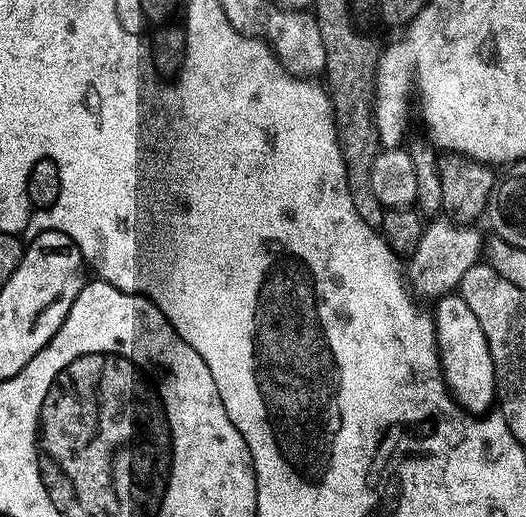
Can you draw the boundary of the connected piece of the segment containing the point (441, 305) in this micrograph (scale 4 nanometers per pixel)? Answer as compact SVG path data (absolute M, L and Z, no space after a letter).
M460 294L442 296L436 301L431 315L433 325L437 328L437 350L441 354L441 373L445 375L445 384L453 394L453 399L465 409L474 414L485 414L494 407L497 379L495 378L495 366L491 362L491 350L487 346L487 338L483 334L483 328L479 326L479 320L475 318L471 306L463 302Z

